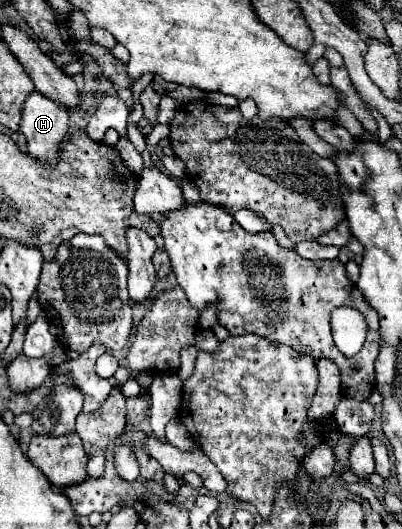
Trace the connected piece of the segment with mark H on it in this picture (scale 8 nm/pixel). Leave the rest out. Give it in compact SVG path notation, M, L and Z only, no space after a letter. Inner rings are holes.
M31 92L25 100L21 134L27 138L27 154L41 164L55 166L59 144L69 130L69 110Z

